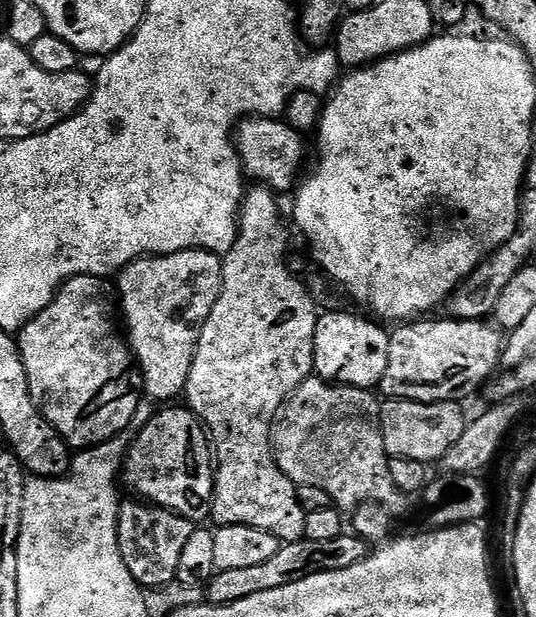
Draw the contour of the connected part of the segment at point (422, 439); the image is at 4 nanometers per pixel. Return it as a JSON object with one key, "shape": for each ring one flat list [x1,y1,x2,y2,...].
{"shape":[[456,400,440,401,439,403,419,403,418,401,384,402,379,417,381,442,385,444,385,452,389,457,411,459,428,466,440,462,441,458,451,451,451,447,459,441,467,424,467,417,461,414]]}

